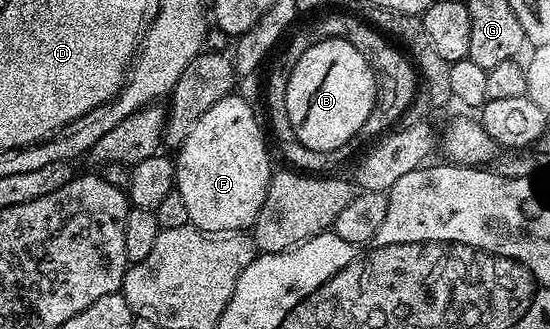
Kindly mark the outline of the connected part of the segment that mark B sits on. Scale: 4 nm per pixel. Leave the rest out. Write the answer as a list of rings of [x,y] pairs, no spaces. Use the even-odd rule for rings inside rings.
[[[323,38],[318,41],[296,60],[291,74],[286,75],[287,90],[281,106],[283,110],[287,109],[287,122],[302,149],[336,152],[354,134],[358,135],[365,120],[369,120],[372,108],[377,105],[377,79],[365,56],[361,56],[361,52],[353,48],[353,44],[343,38]]]

